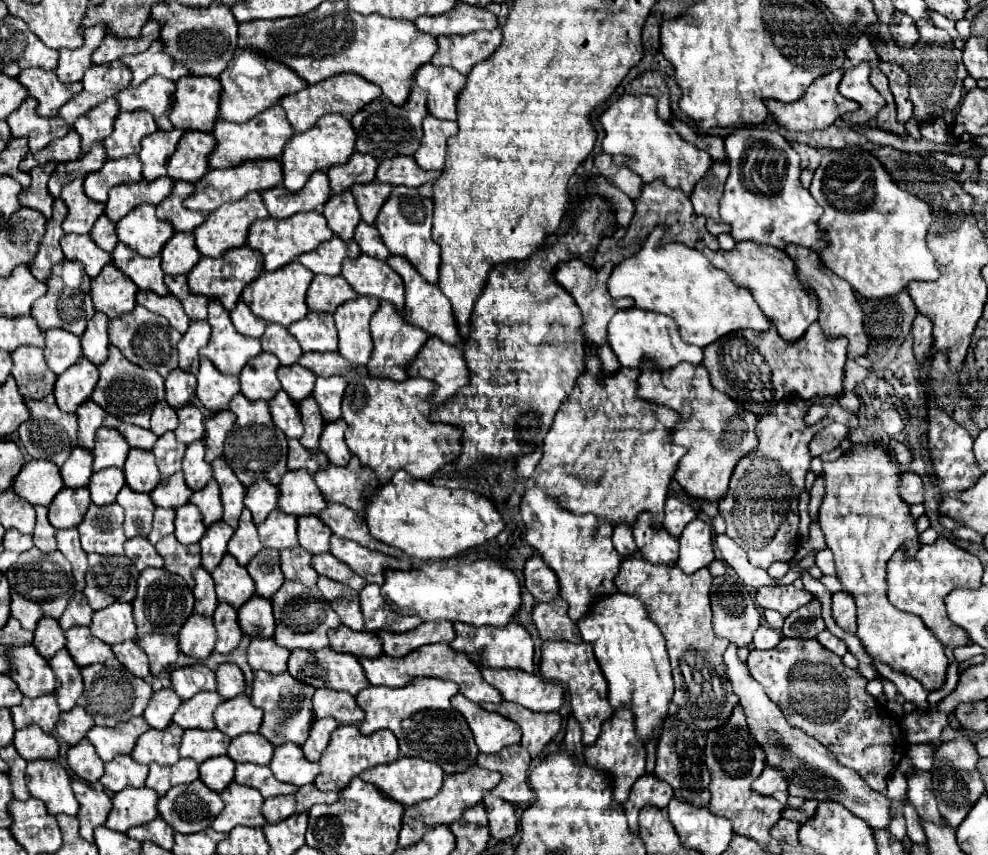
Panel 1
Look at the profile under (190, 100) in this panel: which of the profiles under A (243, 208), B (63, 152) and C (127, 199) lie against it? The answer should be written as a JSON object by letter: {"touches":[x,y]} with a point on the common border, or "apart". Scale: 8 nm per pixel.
{"A":"apart","B":"apart","C":"apart"}

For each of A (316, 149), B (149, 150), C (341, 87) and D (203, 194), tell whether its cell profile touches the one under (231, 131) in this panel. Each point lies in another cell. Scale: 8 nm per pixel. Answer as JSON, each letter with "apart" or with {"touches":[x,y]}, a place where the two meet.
{"A":{"touches":[284,145]},"B":"apart","C":{"touches":[286,118]},"D":{"touches":[242,162]}}

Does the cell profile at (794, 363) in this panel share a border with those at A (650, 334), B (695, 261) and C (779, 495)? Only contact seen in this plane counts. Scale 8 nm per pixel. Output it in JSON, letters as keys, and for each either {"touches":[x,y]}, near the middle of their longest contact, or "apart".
{"A":{"touches":[703,356]},"B":{"touches":[738,331]},"C":{"touches":[783,399]}}

